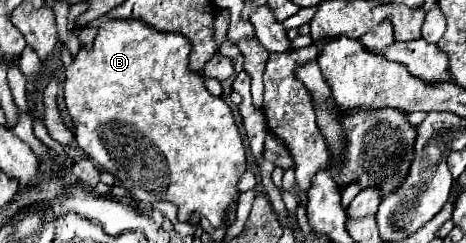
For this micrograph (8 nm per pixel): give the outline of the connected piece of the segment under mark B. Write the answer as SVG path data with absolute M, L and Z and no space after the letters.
M98 19L98 21L90 23L90 27L96 29L92 49L80 47L78 55L74 55L74 59L72 59L72 65L64 71L64 103L66 103L68 115L72 117L74 135L76 135L80 149L90 159L94 159L102 169L112 173L118 179L118 185L124 187L128 193L132 193L138 201L140 201L140 197L168 199L170 203L174 203L178 207L178 221L188 221L188 217L192 213L200 213L202 217L206 217L212 223L212 227L218 227L226 217L226 209L236 203L236 197L238 197L236 183L238 183L240 175L246 171L246 149L244 149L244 143L242 143L242 137L240 137L240 131L234 121L230 105L224 99L210 95L204 85L204 77L200 73L190 71L190 67L188 67L188 55L192 49L190 41L180 33L156 31L154 27L146 25L140 19L106 19L106 21Z

